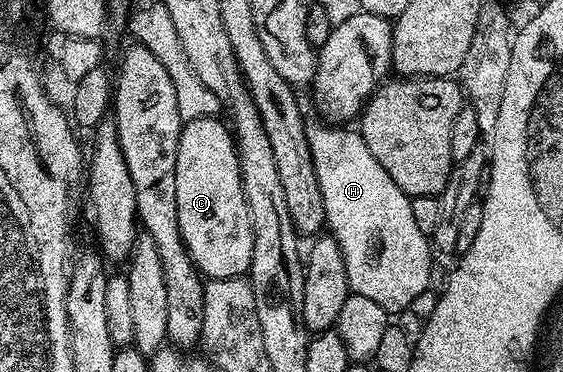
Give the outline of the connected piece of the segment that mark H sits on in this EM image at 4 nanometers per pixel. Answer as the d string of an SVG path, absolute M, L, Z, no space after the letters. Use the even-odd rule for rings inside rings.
M298 91L295 99L298 111L303 115L306 139L310 145L311 158L314 159L319 190L322 191L326 209L325 224L343 253L349 290L373 300L390 315L398 315L411 308L414 305L412 303L427 292L428 277L434 268L432 245L429 236L415 222L412 200L386 174L357 130L324 124L323 118L318 116L311 92Z

